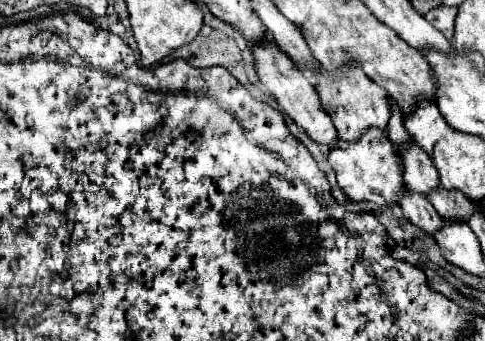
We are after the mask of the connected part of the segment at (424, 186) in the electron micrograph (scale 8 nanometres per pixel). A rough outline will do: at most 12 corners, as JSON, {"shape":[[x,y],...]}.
{"shape":[[418,144],[396,148],[406,186],[424,194],[440,186],[436,166]]}

